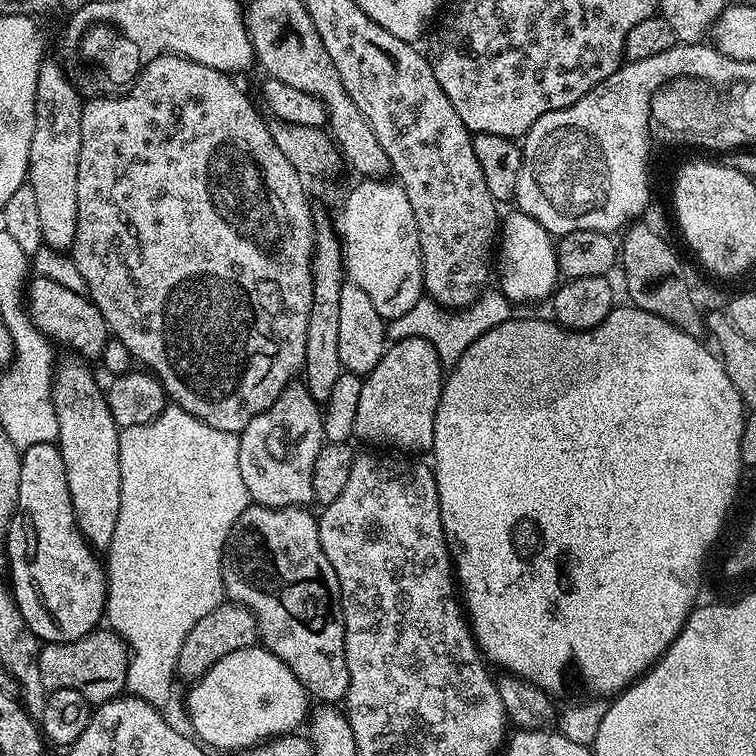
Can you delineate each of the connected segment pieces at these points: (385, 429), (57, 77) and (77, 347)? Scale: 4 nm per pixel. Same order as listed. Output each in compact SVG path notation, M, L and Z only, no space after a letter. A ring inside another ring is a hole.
M402 338L389 343L378 366L374 366L374 370L370 370L362 379L362 394L358 397L358 415L354 418L355 439L369 440L372 444L385 444L388 447L385 449L399 450L404 454L427 453L434 442L434 418L445 379L445 369L434 346L430 346L426 338Z
M48 58L38 70L34 138L30 138L30 162L26 182L34 190L34 199L38 202L38 219L42 222L45 245L49 249L52 247L68 250L71 249L74 234L78 230L78 154L82 154L82 110L85 101L80 100L79 90L68 81L68 76L64 73L65 65L60 64L55 64L52 58Z
M33 275L27 281L26 305L28 316L34 326L42 335L47 336L53 345L69 348L72 351L69 353L85 361L99 361L102 350L110 338L108 323L106 318L102 318L98 306L92 303L83 291L75 292L74 289L67 288L48 276Z

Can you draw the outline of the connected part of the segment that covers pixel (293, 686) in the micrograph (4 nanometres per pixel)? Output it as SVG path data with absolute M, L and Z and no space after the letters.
M253 646L234 650L226 658L218 658L210 670L191 685L188 692L188 720L192 723L191 731L199 743L209 749L221 748L224 752L239 753L241 748L252 748L256 744L272 739L273 736L287 736L295 733L296 728L305 723L310 715L310 697L302 682L274 655L269 648Z

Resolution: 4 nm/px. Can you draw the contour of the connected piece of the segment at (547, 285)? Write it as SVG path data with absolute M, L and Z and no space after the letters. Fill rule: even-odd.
M512 210L505 215L500 224L496 254L496 271L498 270L500 278L498 288L514 304L547 299L555 291L560 278L555 241L551 233L546 230L540 232L543 227L540 225L536 228L539 222L532 224L533 220L534 218L516 220L516 210Z

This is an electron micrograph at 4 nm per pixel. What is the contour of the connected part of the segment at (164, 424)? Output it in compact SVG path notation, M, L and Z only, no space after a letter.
M170 404L160 412L159 417L139 426L121 429L119 436L119 470L122 474L122 494L118 502L118 526L114 530L114 538L106 550L106 575L108 578L108 602L106 605L106 624L111 631L119 634L128 645L129 658L126 670L126 688L131 695L145 700L155 708L163 709L164 703L172 696L172 680L177 679L176 659L182 650L182 642L186 642L186 634L194 630L194 622L206 618L210 610L214 610L225 599L222 582L222 554L224 543L228 540L230 530L237 518L250 507L246 482L242 482L242 470L239 470L238 446L240 437L230 431L215 430L188 411Z

